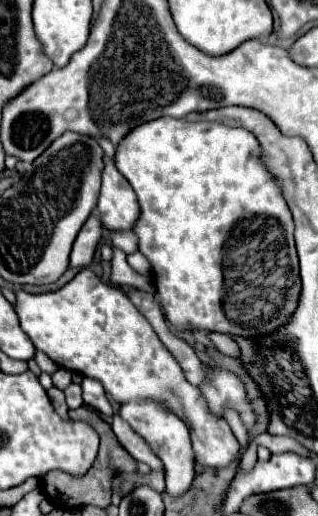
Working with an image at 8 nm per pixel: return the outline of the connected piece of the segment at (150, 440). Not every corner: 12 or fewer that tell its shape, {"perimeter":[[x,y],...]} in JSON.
{"perimeter":[[153,400],[119,416],[163,462],[167,492],[195,478],[187,424]]}

